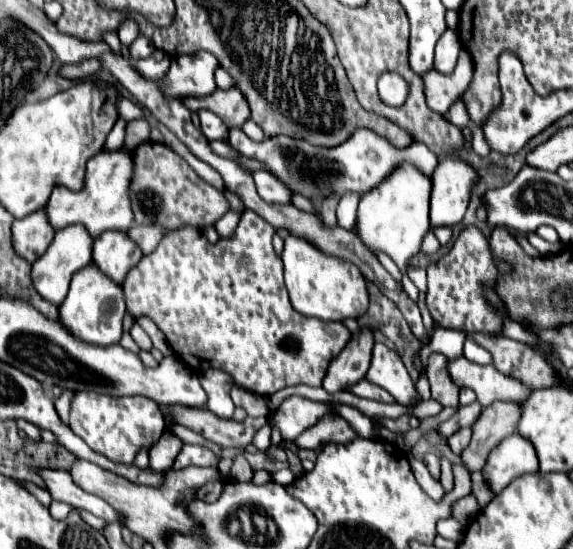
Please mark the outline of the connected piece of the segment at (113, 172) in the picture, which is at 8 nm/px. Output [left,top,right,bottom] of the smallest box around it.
[45,147,133,237]

